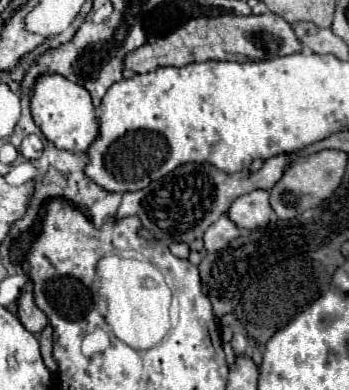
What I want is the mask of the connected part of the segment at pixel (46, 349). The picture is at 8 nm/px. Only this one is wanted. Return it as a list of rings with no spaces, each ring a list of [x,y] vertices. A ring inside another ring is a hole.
[[[46,326],[42,330],[42,334],[40,334],[40,352],[42,352],[42,360],[44,360],[46,368],[50,372],[56,372],[58,370],[58,364],[52,358],[52,328],[50,326]]]

